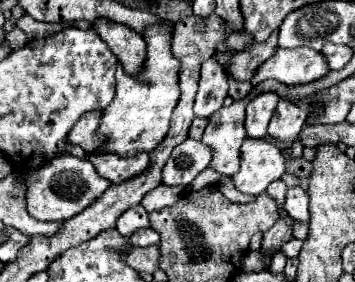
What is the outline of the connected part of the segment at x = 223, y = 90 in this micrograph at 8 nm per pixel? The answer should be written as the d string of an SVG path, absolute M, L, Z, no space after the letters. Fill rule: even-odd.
M216 58L204 60L200 68L200 86L194 102L194 114L210 118L228 96L228 76Z

